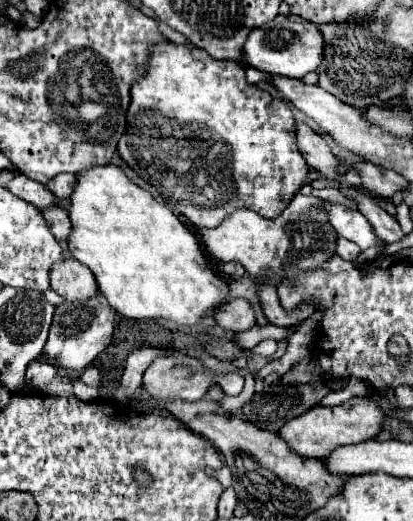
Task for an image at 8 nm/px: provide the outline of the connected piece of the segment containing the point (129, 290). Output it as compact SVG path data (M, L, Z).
M106 164L106 166L94 166L94 168L90 168L90 170L78 172L78 174L76 174L76 186L74 186L72 194L70 194L68 212L70 212L70 222L74 224L74 232L72 232L70 238L68 238L68 250L70 250L70 254L72 254L78 262L82 262L84 266L88 266L88 268L92 270L92 274L94 274L94 278L96 278L96 282L98 282L100 292L108 298L110 306L112 306L118 314L122 314L122 316L126 316L126 318L140 318L140 320L146 320L146 318L156 318L156 320L158 320L158 318L164 318L164 320L172 320L172 322L176 322L176 324L192 326L192 324L196 324L196 322L200 320L200 316L210 314L214 308L218 308L220 304L224 304L224 302L228 300L228 284L226 284L226 280L220 278L220 274L212 268L212 262L206 258L204 248L200 246L198 238L174 216L174 212L172 212L168 206L164 206L164 204L160 204L158 200L154 200L148 190L140 188L138 184L134 184L118 166Z

